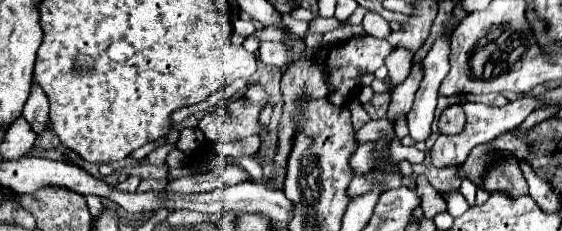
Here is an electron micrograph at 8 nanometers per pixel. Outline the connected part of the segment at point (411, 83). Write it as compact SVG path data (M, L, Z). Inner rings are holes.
M416 64L410 72L410 76L392 90L392 102L390 102L390 108L388 108L388 120L396 120L398 114L406 114L412 106L412 100L414 100L414 92L418 90L418 84L422 80L422 70L420 70L420 64Z

